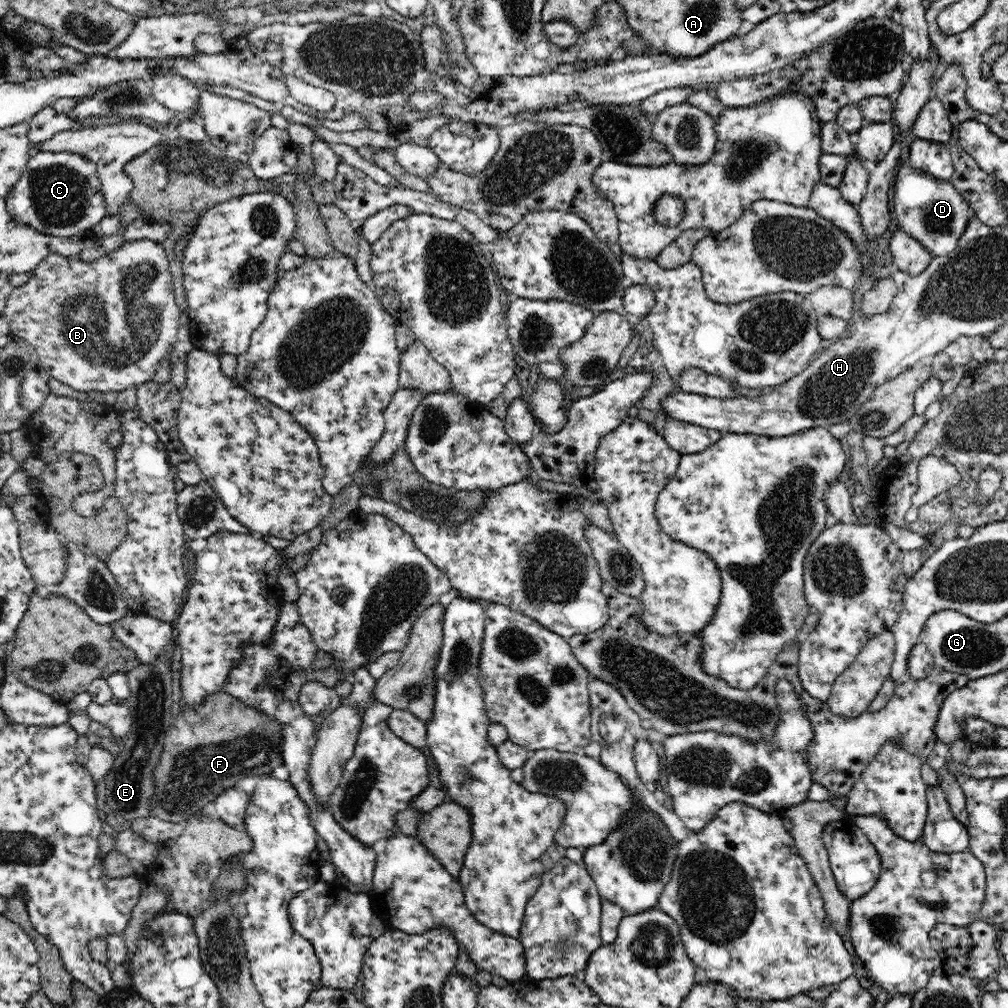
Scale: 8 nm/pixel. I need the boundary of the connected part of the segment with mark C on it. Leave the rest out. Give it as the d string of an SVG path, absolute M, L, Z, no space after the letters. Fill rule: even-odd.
M35 152L7 194L12 218L42 234L70 237L87 232L107 215L97 164L71 152Z

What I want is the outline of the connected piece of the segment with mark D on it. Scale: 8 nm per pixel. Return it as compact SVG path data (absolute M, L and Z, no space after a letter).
M906 163L896 173L893 187L900 229L920 241L932 256L944 257L956 251L959 238L974 215L960 191L949 180L940 180Z

